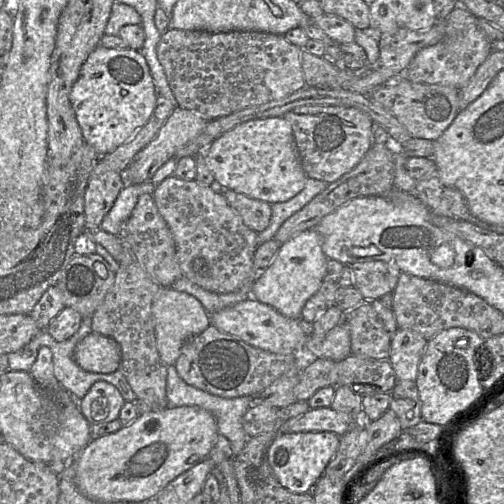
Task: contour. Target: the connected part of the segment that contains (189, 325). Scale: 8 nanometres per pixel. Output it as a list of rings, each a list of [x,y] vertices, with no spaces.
[[[172,287],[159,288],[152,303],[152,315],[157,349],[166,366],[175,365],[185,342],[202,333],[211,324],[210,314],[196,297]]]

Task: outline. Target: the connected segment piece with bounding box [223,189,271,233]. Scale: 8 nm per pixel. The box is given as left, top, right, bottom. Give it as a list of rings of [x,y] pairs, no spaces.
[[[229,189],[225,190],[223,195],[248,228],[260,233],[268,227],[271,219],[271,204],[251,199]]]

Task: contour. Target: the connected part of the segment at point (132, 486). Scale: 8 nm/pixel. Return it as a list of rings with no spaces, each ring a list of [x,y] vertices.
[[[179,406],[151,410],[138,415],[133,422],[116,432],[92,438],[75,457],[75,483],[82,494],[96,501],[146,502],[156,498],[177,476],[208,458],[218,435],[215,417],[203,408]]]

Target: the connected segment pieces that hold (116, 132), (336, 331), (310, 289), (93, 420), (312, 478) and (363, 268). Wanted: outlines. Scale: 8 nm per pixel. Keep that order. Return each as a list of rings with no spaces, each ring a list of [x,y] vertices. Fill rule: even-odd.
[[[98,45],[81,66],[69,100],[84,142],[101,157],[124,144],[148,122],[157,106],[157,92],[140,51]]]
[[[341,322],[331,329],[323,340],[315,340],[312,335],[309,335],[307,339],[305,348],[317,359],[341,361],[351,354],[350,333],[345,322]]]
[[[315,229],[306,230],[281,244],[269,266],[257,274],[251,296],[288,318],[299,319],[305,303],[324,281],[328,260],[322,251],[321,235]]]
[[[97,381],[78,402],[81,413],[90,425],[99,426],[117,419],[126,401],[114,385]]]
[[[330,431],[284,433],[269,446],[268,462],[280,484],[292,493],[312,492],[326,466],[334,457],[341,436]]]
[[[383,261],[361,262],[350,267],[355,286],[366,300],[379,300],[383,295],[392,293],[401,274],[396,264],[389,264]]]

